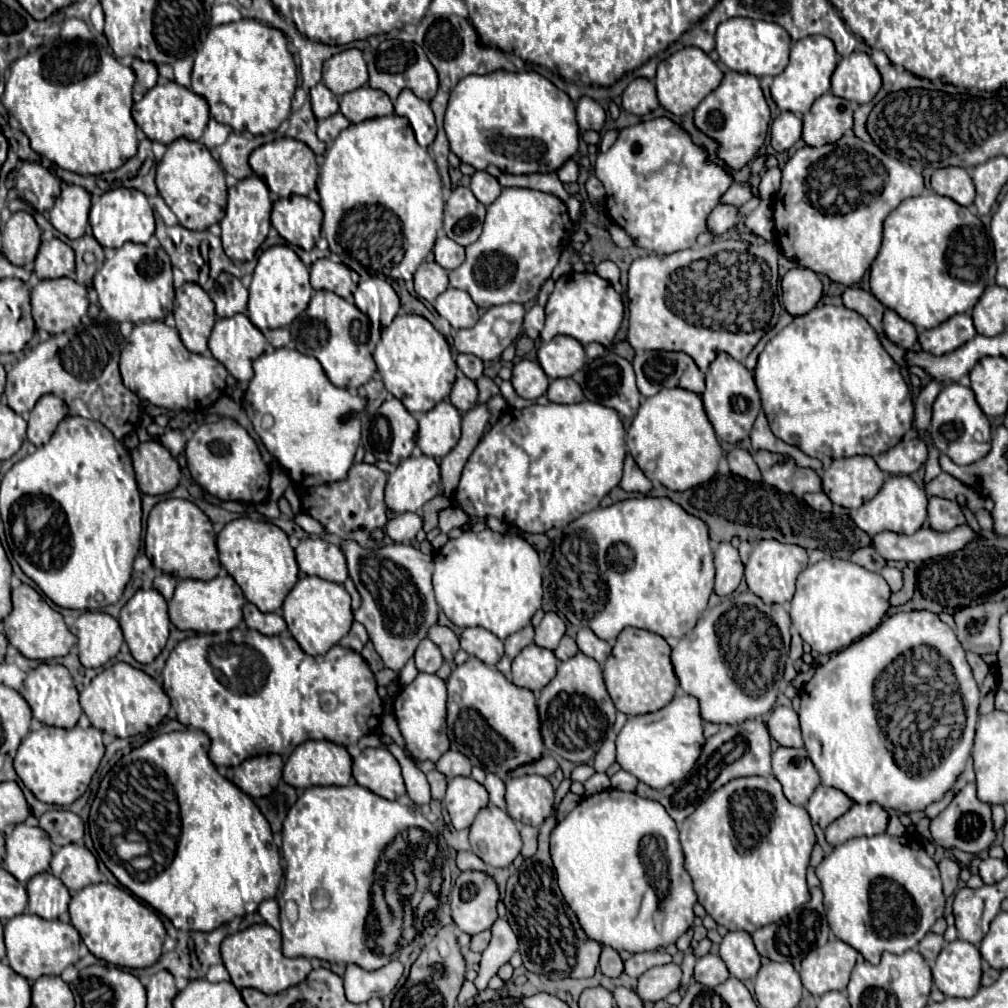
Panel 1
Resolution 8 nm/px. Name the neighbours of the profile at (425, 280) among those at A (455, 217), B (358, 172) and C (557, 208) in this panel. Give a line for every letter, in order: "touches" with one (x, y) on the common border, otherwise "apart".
A: apart
B: touches (420, 263)
C: touches (448, 278)

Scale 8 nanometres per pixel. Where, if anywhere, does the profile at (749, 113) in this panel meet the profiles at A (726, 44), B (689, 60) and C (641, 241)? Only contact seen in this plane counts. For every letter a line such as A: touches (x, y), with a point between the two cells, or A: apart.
A: touches (742, 72)
B: touches (708, 93)
C: touches (724, 164)

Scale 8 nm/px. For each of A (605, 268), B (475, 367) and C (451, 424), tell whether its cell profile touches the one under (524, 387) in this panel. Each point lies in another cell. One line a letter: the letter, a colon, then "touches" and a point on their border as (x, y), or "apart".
A: apart
B: apart
C: apart

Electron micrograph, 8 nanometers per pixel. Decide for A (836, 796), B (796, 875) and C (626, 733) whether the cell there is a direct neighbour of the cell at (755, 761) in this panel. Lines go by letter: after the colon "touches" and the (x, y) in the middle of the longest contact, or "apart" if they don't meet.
A: apart
B: touches (723, 786)
C: touches (677, 780)

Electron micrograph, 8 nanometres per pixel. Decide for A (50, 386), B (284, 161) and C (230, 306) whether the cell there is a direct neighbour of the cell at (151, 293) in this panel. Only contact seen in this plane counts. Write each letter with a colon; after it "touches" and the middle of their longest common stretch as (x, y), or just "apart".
A: touches (111, 320)
B: apart
C: apart

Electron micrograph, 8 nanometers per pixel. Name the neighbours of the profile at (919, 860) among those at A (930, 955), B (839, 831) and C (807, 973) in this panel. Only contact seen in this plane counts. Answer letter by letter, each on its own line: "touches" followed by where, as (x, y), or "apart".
A: touches (921, 938)
B: touches (859, 836)
C: touches (847, 943)

